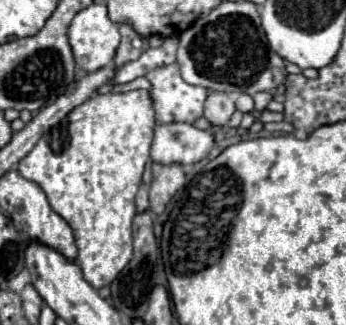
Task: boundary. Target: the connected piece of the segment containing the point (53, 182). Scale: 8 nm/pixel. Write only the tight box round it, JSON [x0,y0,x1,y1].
[20,89,156,289]

